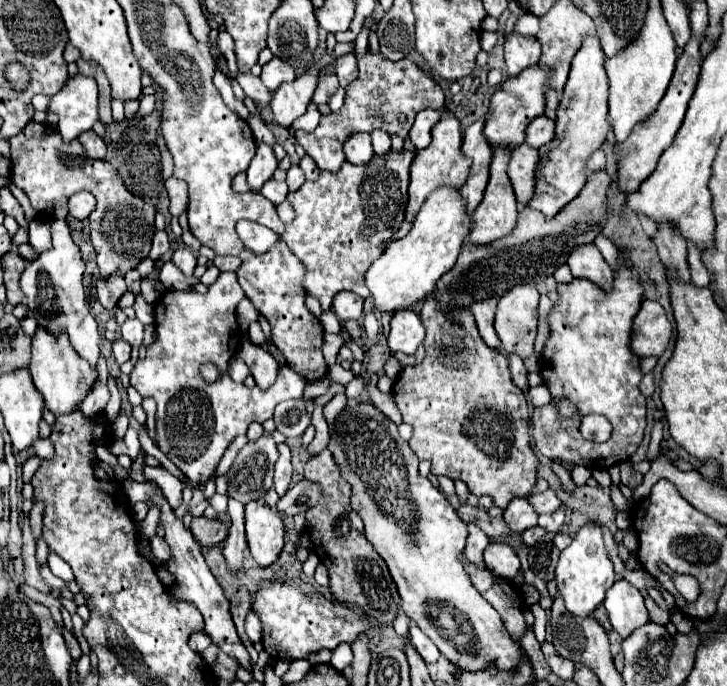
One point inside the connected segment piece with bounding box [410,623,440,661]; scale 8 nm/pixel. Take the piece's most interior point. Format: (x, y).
(422, 644)

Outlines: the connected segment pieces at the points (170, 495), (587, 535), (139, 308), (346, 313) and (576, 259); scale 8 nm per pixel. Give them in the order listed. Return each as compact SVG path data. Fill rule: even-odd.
M145 464L143 475L145 479L158 483L172 509L176 509L182 503L182 483L174 475L170 475L164 467L151 467Z
M588 521L584 527L580 527L572 543L560 553L558 567L556 567L556 581L558 581L558 591L564 597L566 609L574 615L588 617L604 601L604 593L616 581L616 573L608 557L608 551L604 547L602 527L598 523Z
M136 295L134 311L136 311L136 317L138 317L144 325L152 325L152 321L154 321L154 317L152 317L152 305L148 305L142 295Z
M340 291L334 297L332 303L332 311L338 315L338 319L348 321L348 319L360 319L362 317L362 307L364 307L364 299L358 297L356 293L348 293L348 291Z
M590 243L574 249L574 253L570 253L568 257L568 267L576 279L586 279L598 285L598 289L602 289L604 293L612 291L614 273L596 249L596 245Z

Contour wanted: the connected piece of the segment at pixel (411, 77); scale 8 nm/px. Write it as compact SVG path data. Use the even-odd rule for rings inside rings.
M370 51L364 57L358 57L358 79L354 79L346 87L346 99L338 113L324 115L320 125L312 131L296 131L296 143L306 149L306 153L316 161L322 171L338 171L346 161L342 145L346 137L358 131L372 133L374 129L382 129L388 135L408 137L408 131L414 123L414 117L422 109L444 109L444 93L442 89L426 77L416 63L410 59L390 61L382 53L372 55ZM400 113L406 115L406 121L400 121Z

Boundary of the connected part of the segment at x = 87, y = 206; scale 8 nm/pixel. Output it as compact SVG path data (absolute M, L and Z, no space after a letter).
M80 191L80 193L74 193L70 199L68 199L68 209L70 209L70 215L76 217L76 219L86 219L96 207L96 199L88 193L88 191Z

